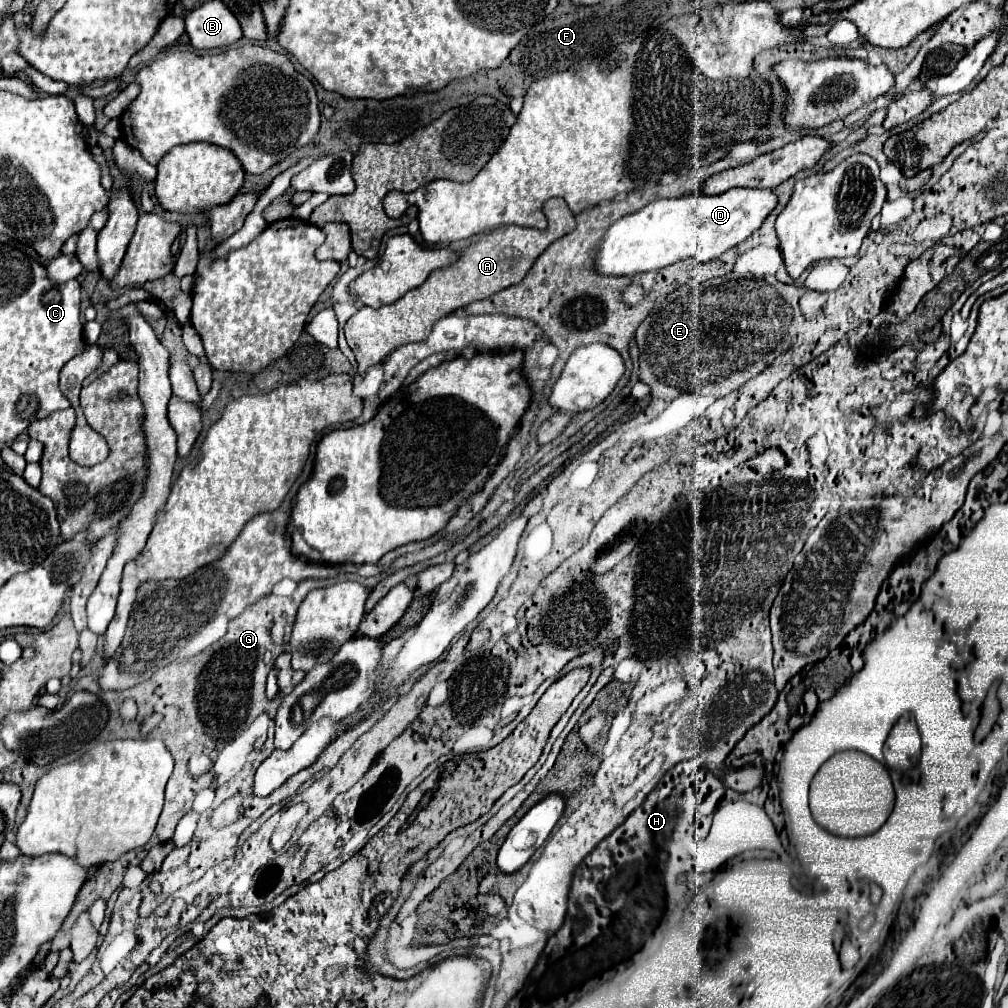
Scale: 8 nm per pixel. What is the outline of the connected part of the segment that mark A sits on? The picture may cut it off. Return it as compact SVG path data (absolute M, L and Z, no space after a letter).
M561 197L545 201L543 213L549 221L549 227L545 231L523 229L519 225L501 225L491 233L485 233L477 243L465 247L461 251L461 257L457 257L457 261L453 261L449 267L435 269L423 285L407 291L395 303L383 305L379 309L361 307L345 323L347 343L357 359L357 373L365 373L367 367L381 363L399 345L423 341L433 329L437 319L447 317L455 309L465 307L477 299L487 299L489 295L519 283L527 275L535 259L553 241L575 229L575 215Z

